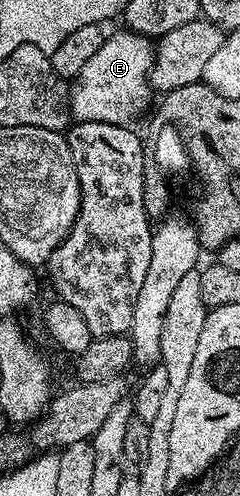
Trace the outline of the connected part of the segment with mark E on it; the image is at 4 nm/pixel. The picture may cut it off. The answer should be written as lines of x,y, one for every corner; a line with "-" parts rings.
121,29
117,35
109,34
102,49
86,61
82,73
78,73
70,87
70,112
73,120
85,123
131,124
148,107
154,96
150,82
152,73
153,40
146,35
133,34

